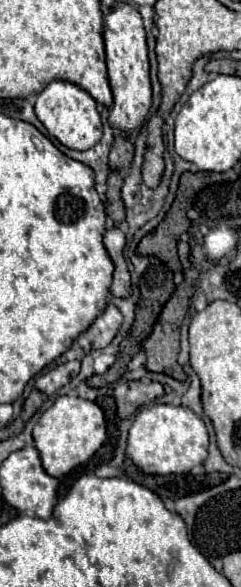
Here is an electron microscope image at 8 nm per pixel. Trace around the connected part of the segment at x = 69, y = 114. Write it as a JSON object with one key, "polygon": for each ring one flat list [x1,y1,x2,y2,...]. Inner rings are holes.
{"polygon":[[54,80,50,82,36,98,34,104,36,118,44,124,48,134,56,138,60,144,72,150,88,150,102,138,102,120,96,110,94,98,84,92,80,86,66,82,66,80]]}

